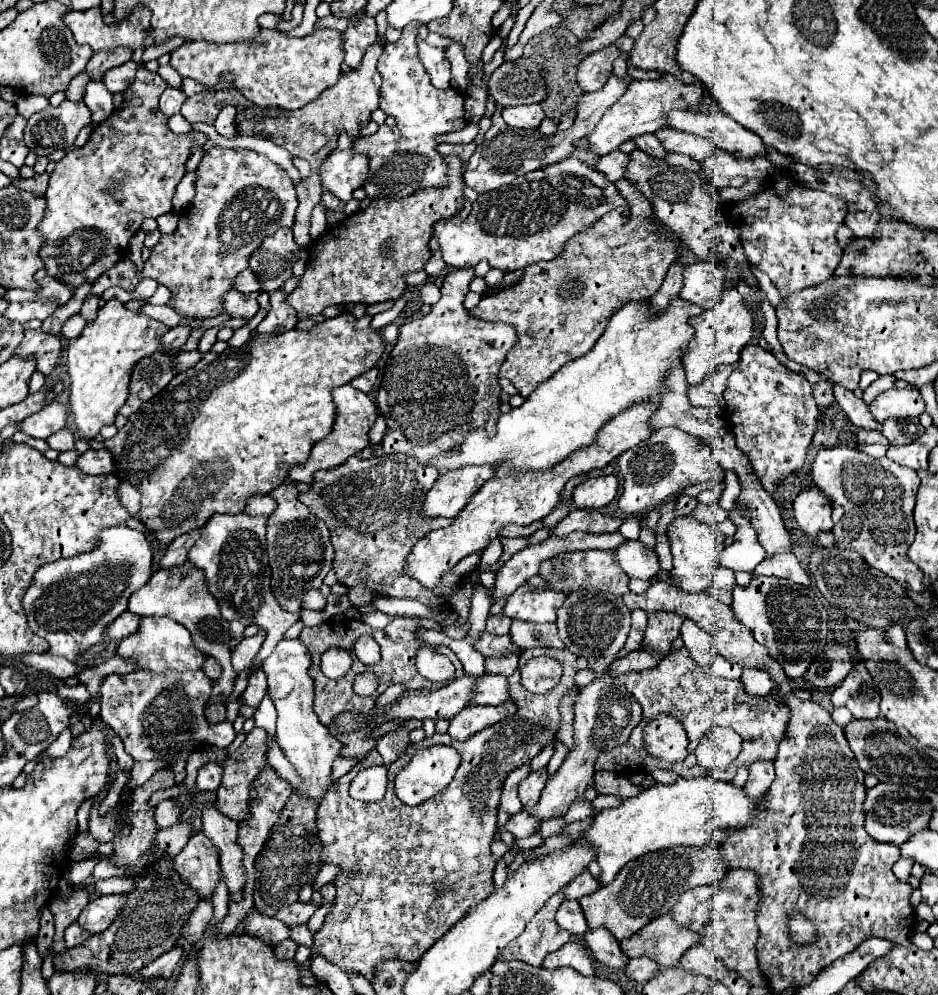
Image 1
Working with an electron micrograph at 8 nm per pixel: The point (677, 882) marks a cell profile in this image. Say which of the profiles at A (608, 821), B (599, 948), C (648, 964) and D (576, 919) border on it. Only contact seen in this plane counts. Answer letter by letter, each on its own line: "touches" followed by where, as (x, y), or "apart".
A: touches (654, 851)
B: touches (608, 930)
C: apart
D: touches (583, 913)

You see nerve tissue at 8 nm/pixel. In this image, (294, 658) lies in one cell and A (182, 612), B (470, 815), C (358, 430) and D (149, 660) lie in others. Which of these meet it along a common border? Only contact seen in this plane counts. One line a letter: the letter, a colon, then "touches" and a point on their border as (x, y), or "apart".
A: apart
B: touches (325, 794)
C: apart
D: apart

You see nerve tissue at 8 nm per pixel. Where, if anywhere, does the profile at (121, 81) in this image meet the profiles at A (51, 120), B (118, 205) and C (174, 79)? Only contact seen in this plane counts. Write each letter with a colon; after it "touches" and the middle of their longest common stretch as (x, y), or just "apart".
A: apart
B: touches (133, 80)
C: apart

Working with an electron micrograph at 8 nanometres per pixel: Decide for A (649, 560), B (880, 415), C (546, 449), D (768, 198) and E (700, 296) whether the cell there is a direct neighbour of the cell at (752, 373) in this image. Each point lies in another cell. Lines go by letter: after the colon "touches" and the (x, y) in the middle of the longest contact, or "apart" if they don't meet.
A: apart
B: apart
C: touches (750, 466)
D: apart
E: apart

